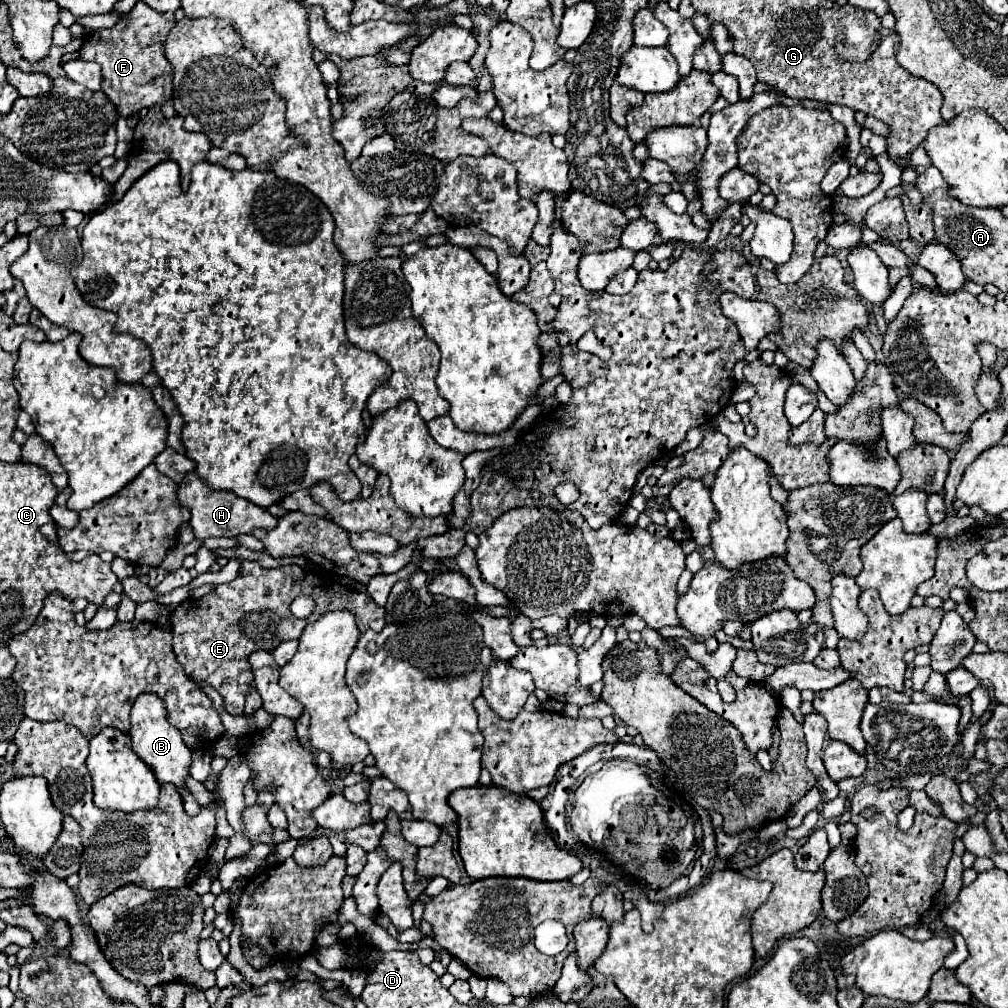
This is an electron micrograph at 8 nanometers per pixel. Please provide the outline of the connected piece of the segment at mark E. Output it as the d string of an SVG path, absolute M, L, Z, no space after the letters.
M242 561L240 573L232 583L218 585L212 593L200 597L198 601L190 597L170 613L172 647L178 663L192 681L212 685L222 695L226 711L230 715L242 715L244 695L254 679L248 665L248 655L260 649L272 651L282 641L300 637L302 629L308 625L308 619L294 617L290 613L290 603L298 595L306 593L316 603L316 611L314 615L310 615L310 621L316 621L322 613L328 611L348 609L356 617L360 633L364 633L366 629L380 631L386 625L384 609L378 607L368 593L322 581L314 573L298 565L264 569L254 561Z

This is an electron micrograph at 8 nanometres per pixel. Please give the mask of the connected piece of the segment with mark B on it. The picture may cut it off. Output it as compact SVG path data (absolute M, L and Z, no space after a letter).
M140 695L130 711L130 737L132 737L132 749L134 753L140 755L140 759L150 765L150 769L154 771L156 779L160 783L172 783L176 787L184 785L184 777L188 775L188 767L190 767L190 755L192 751L186 747L186 743L182 741L182 735L176 727L170 725L170 721L166 721L166 709L162 699L158 699L156 695Z

